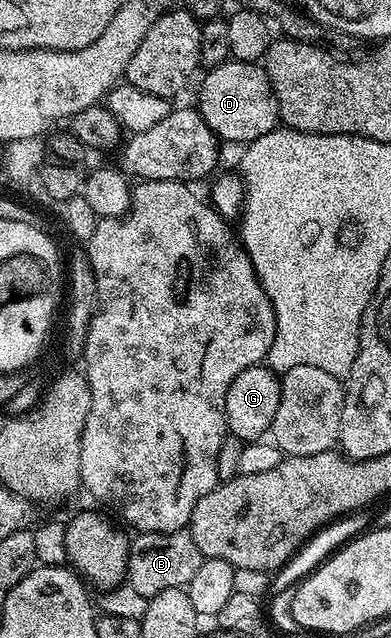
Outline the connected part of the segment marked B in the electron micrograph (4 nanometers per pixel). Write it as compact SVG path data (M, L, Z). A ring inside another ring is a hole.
M187 529L153 534L140 532L135 537L128 548L126 582L138 592L138 596L146 599L158 596L158 592L166 592L166 588L186 588L205 560Z

